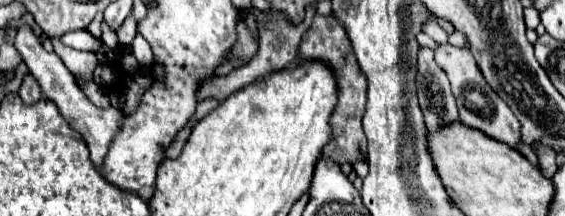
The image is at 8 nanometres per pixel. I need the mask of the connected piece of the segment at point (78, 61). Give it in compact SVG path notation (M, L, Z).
M50 38L55 53L58 53L62 59L64 59L64 65L70 69L70 71L78 71L78 75L86 75L86 71L94 73L98 61L96 61L96 55L94 53L84 53L84 51L76 51L68 45L64 45L60 38Z

